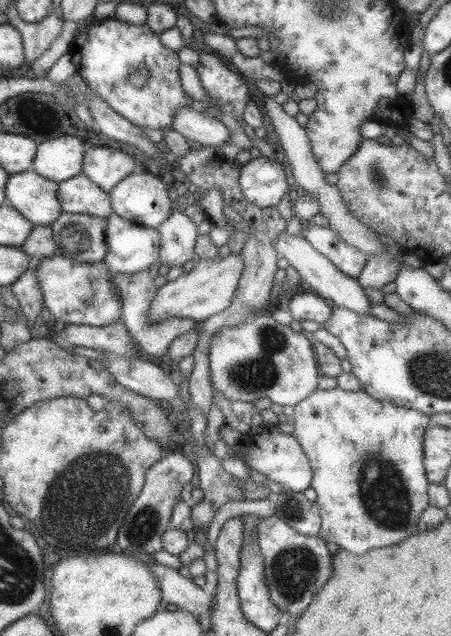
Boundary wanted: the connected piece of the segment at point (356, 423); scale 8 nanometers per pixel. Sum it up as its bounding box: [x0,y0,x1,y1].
[292,386,435,555]

